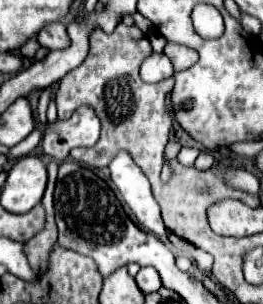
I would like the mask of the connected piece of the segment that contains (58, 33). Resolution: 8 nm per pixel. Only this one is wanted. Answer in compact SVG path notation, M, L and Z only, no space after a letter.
M55 21L45 25L35 39L47 49L63 49L63 45L67 45L67 29L61 21Z

